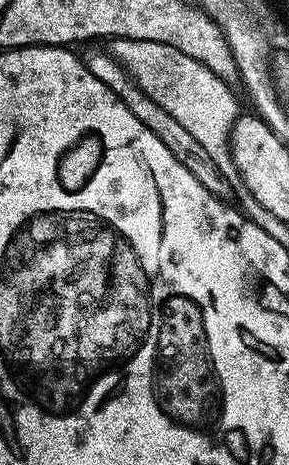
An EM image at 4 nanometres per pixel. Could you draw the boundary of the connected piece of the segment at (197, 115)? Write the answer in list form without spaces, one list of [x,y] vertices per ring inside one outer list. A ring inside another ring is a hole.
[[[118,37],[111,45],[111,56],[123,65],[137,87],[150,100],[158,103],[158,107],[165,109],[181,127],[186,127],[186,131],[190,131],[190,135],[198,139],[198,143],[209,152],[220,169],[231,170],[232,145],[228,139],[237,117],[242,112],[242,106],[232,94],[233,86],[214,75],[210,67],[198,63],[198,59],[190,59],[190,55],[182,55],[182,51],[166,43]]]

